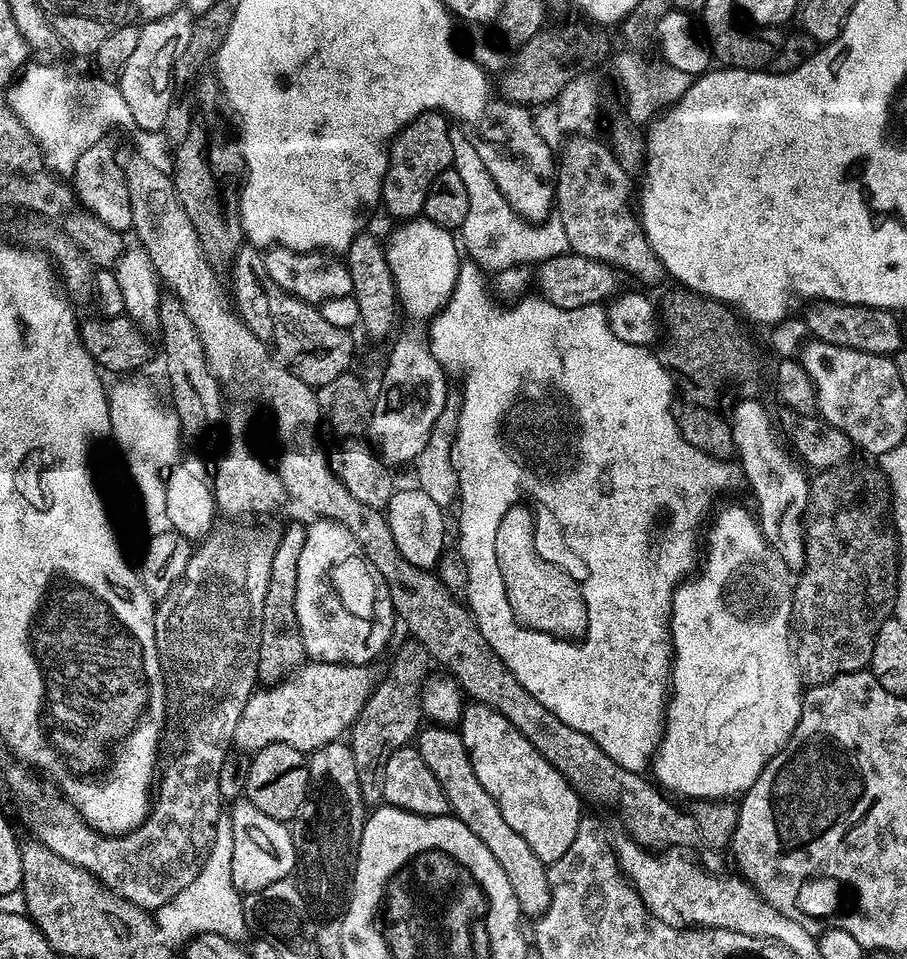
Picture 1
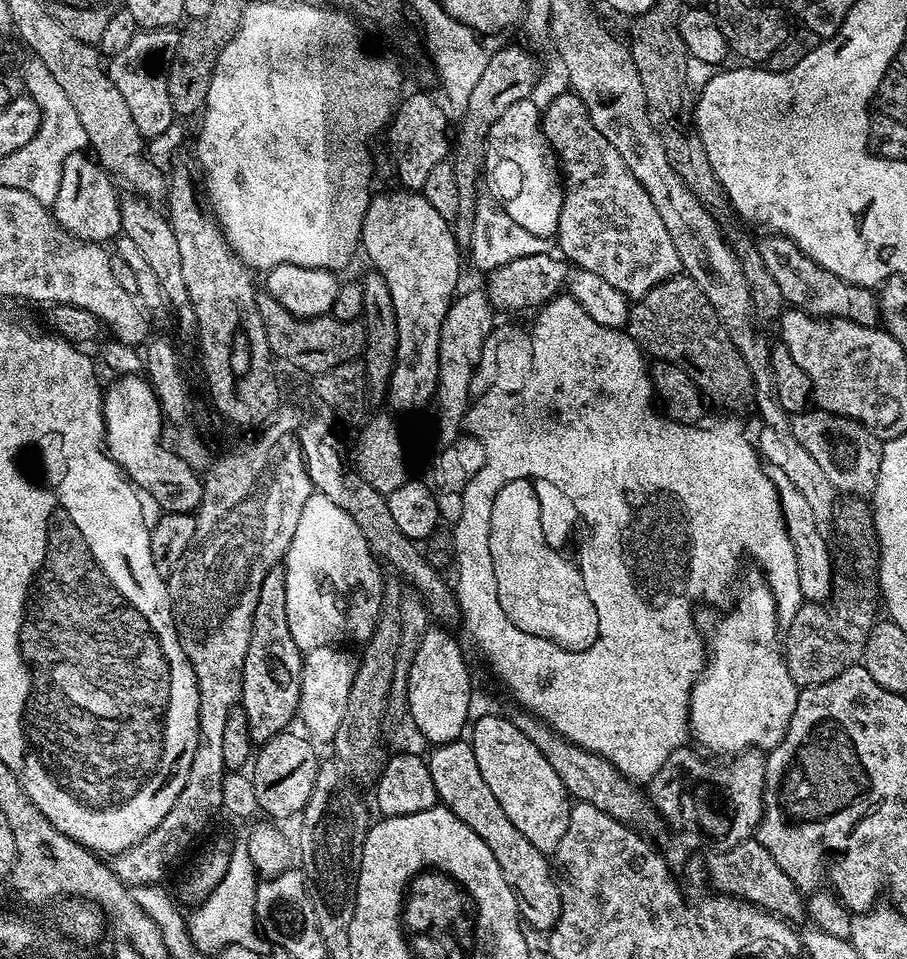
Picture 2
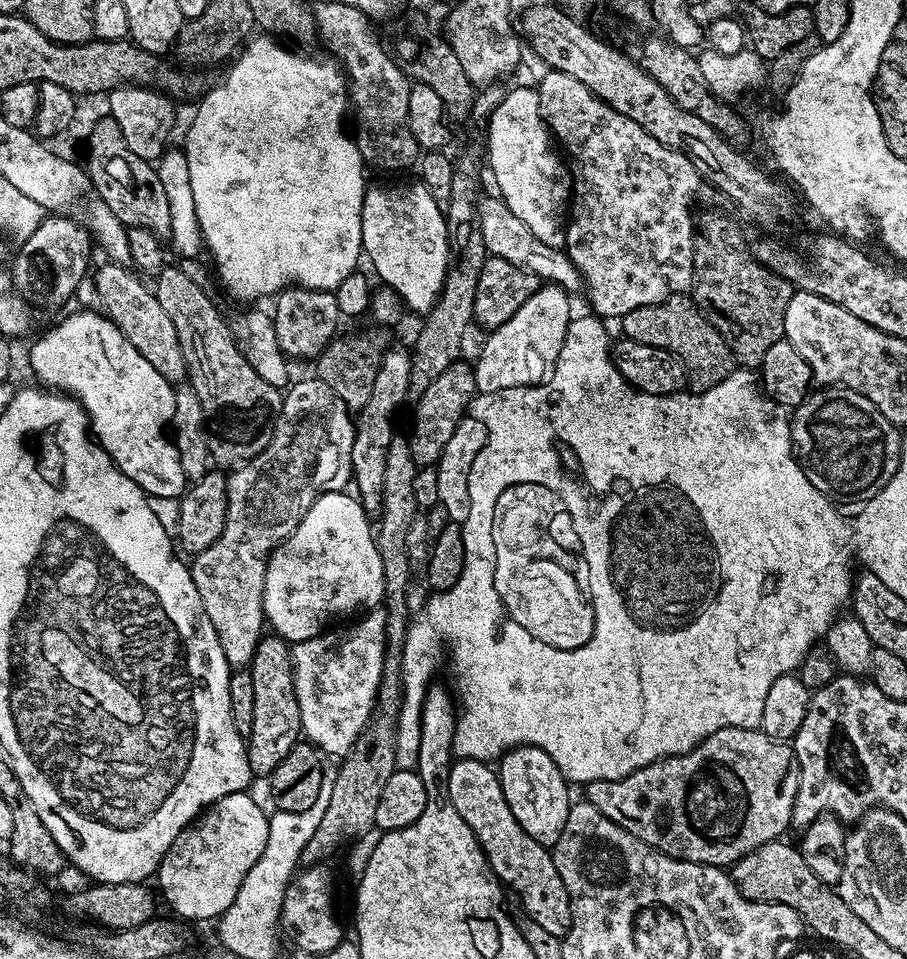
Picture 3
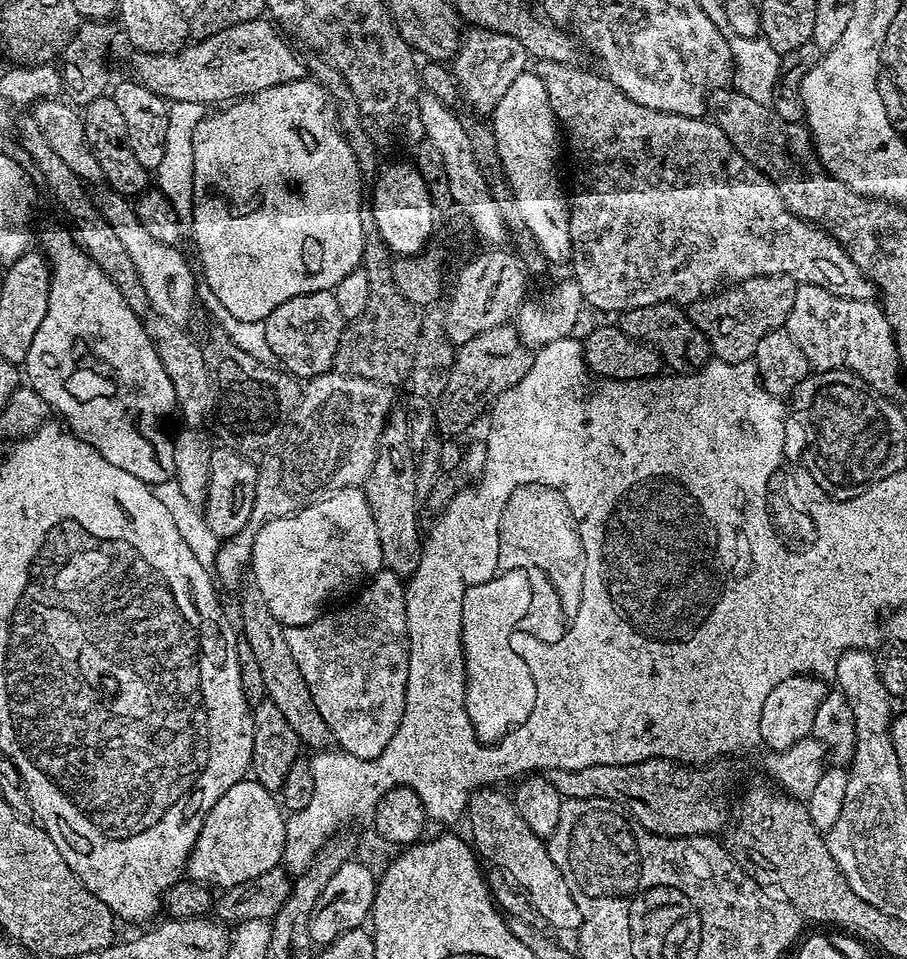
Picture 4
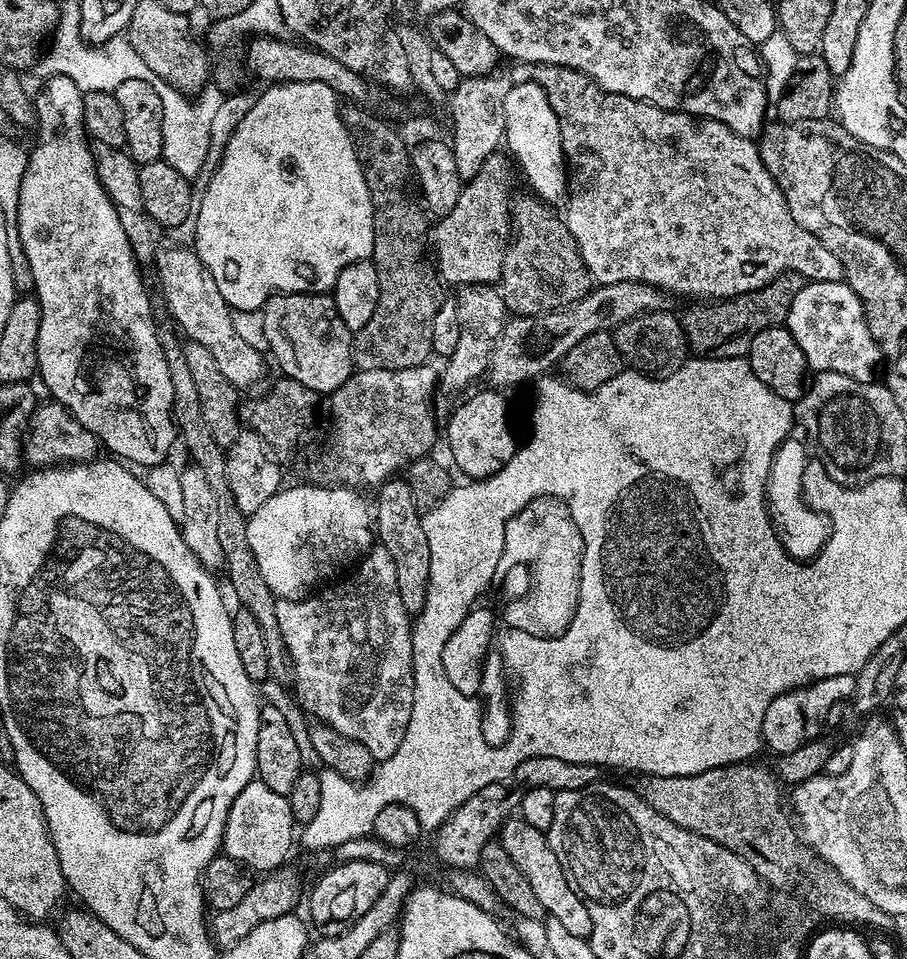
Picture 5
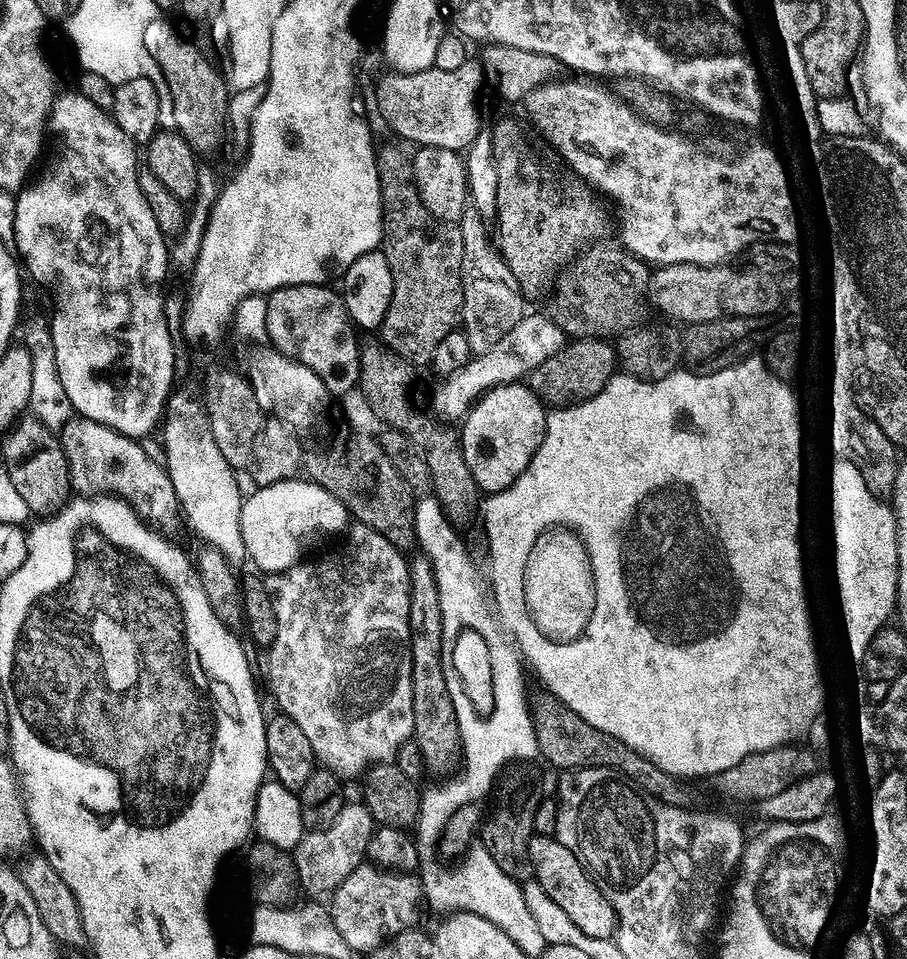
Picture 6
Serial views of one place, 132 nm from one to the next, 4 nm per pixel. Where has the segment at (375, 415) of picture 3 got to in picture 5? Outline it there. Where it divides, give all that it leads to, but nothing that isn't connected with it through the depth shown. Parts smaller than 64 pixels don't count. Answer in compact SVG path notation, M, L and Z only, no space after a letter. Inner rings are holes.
M389 478L379 485L374 500L374 532L378 537L379 547L385 548L394 558L396 567L396 581L398 582L398 598L402 598L402 606L408 611L409 617L414 618L422 610L426 602L426 590L430 582L430 542L426 542L426 530L422 513L414 506L414 494L410 494L410 486L407 479Z

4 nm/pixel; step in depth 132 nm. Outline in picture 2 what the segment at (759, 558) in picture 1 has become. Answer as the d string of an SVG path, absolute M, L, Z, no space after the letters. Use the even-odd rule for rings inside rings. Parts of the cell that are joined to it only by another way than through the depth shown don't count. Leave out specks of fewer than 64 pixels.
M752 570L752 573L744 580L744 589L740 592L740 597L736 600L736 605L721 618L716 624L716 629L712 632L712 640L710 636L710 659L707 661L706 667L696 680L696 685L692 688L692 698L688 701L688 715L690 719L690 732L704 748L716 752L720 748L720 740L729 748L729 753L739 754L745 750L771 750L782 742L782 738L788 733L790 726L790 718L796 709L796 697L798 689L796 683L790 678L790 670L786 666L781 649L778 647L778 636L776 640L776 628L778 629L778 621L776 619L776 599L770 590L767 580L759 571ZM720 680L724 680L720 684ZM720 704L725 708L725 712L720 712Z

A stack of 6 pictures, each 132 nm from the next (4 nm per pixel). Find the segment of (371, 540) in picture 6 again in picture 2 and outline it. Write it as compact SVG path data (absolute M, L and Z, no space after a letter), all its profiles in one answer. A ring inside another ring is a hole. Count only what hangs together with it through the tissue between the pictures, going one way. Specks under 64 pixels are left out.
M333 646L310 650L304 656L298 716L301 721L304 719L304 724L308 727L307 735L317 741L335 741L336 731L342 722L342 714L346 710L346 702L350 698L350 686L354 686L358 663L357 657L351 656L347 651L351 652L347 647Z

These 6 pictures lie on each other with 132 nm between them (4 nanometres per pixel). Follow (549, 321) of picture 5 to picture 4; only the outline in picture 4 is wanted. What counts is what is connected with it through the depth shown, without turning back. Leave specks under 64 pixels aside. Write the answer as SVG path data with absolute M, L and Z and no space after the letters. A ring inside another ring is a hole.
M511 323L494 326L494 330L486 330L486 334L478 334L478 338L470 338L470 342L459 345L446 390L442 390L442 398L436 404L435 431L444 438L459 437L459 432L466 431L480 415L483 417L489 411L495 397L522 382L526 370L530 370L532 358L533 353L521 342Z

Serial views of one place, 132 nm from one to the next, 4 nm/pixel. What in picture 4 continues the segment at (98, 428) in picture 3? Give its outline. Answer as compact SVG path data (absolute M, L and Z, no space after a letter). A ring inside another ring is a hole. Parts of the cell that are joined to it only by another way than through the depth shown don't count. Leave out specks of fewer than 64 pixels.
M68 228L46 229L41 236L39 233L38 244L52 269L52 289L46 318L42 318L42 326L38 326L30 354L26 354L22 365L27 387L33 388L71 432L102 454L110 466L134 474L134 478L149 486L173 479L176 471L172 436L164 429L164 419L174 412L176 395L166 370L162 370L145 321L136 316L118 287L77 244Z

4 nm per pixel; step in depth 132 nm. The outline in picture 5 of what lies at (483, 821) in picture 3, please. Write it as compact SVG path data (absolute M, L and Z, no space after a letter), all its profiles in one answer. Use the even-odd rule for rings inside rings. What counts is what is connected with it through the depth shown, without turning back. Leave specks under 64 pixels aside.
M509 818L504 821L499 830L498 841L505 848L506 853L510 854L514 866L518 866L518 870L524 875L526 882L530 882L530 890L534 890L534 898L538 898L545 913L551 919L557 920L564 929L570 930L570 934L585 938L591 937L590 910L584 903L583 896L566 878L566 874L562 870L562 862L558 862L554 850L550 850L547 835L534 830L534 826L530 826L530 822L519 818Z

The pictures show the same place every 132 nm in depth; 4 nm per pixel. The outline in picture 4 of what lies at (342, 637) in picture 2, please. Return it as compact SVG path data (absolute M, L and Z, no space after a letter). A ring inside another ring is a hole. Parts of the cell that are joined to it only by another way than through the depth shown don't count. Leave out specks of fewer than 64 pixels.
M359 487L330 492L307 504L302 510L266 522L255 531L250 576L256 579L254 588L261 592L266 606L270 606L270 614L274 614L274 618L278 618L278 622L285 628L314 622L325 611L324 603L332 595L340 596L348 591L351 593L384 568L382 546L378 542L378 526L374 526L370 506Z

